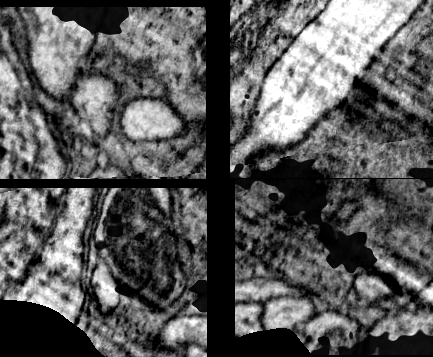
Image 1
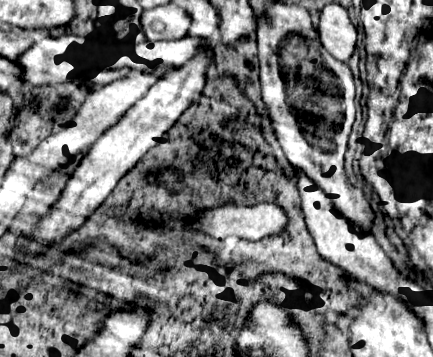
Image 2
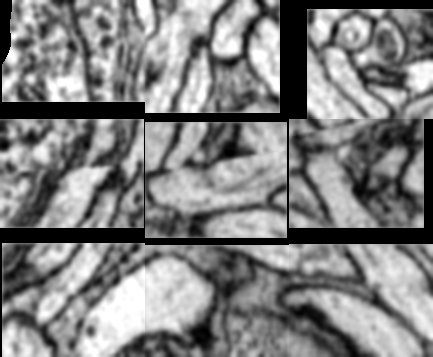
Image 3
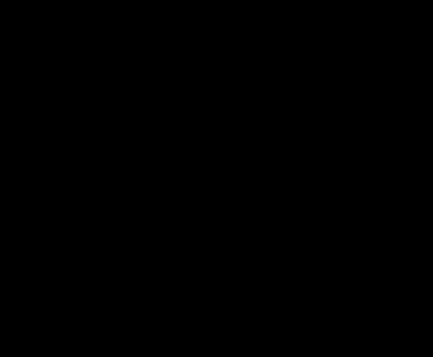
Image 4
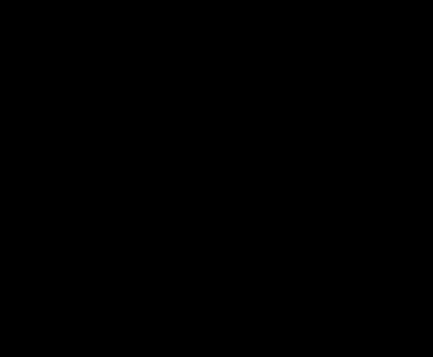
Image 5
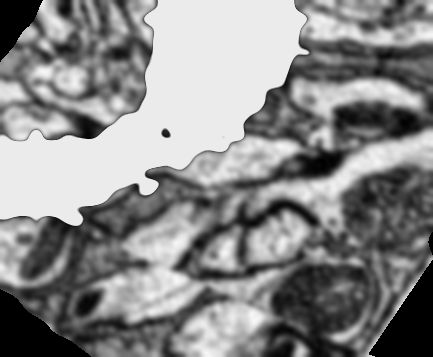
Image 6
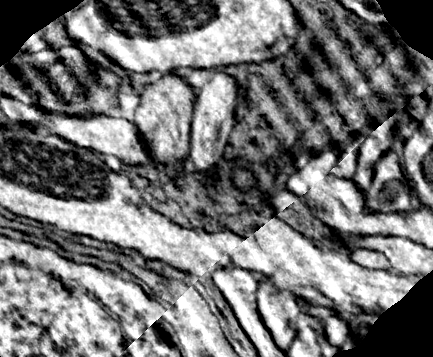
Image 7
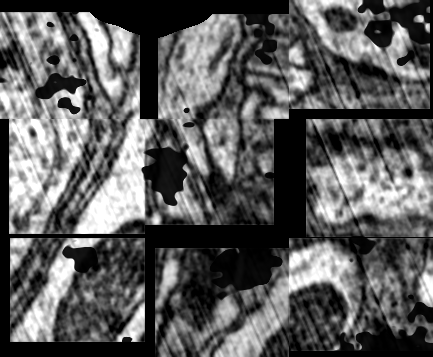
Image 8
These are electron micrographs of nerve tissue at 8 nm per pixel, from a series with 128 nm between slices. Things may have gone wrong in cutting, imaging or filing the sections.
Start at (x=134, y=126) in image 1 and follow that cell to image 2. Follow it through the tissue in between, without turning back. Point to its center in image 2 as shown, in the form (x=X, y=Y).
(x=254, y=223)

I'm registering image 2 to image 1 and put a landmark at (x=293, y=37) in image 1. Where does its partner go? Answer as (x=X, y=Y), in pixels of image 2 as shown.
(x=176, y=312)

